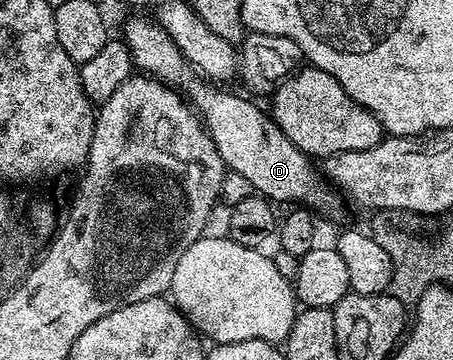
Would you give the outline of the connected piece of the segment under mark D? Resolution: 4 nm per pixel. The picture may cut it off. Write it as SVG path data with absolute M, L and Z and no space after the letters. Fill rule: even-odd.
M130 16L120 32L120 39L128 46L134 59L134 67L139 73L153 76L162 84L182 93L195 112L202 117L206 132L216 142L220 158L229 171L244 174L253 186L255 193L270 202L276 200L294 200L299 205L309 205L319 213L330 212L337 206L340 196L329 183L320 179L320 172L314 169L315 161L297 148L280 130L273 115L261 112L250 100L237 96L234 92L225 92L225 87L211 82L201 75L168 38L168 34L157 19L146 16Z

